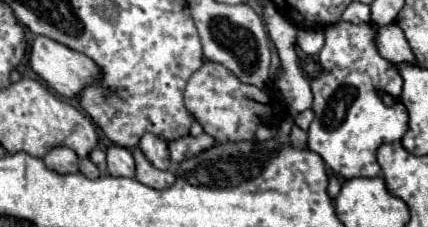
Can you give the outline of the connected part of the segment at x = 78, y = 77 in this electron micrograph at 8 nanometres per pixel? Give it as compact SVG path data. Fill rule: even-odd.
M40 35L34 37L30 47L30 67L36 75L40 75L48 83L50 89L64 97L76 97L76 91L80 91L80 87L84 87L88 79L96 79L96 63L92 63L92 59Z

